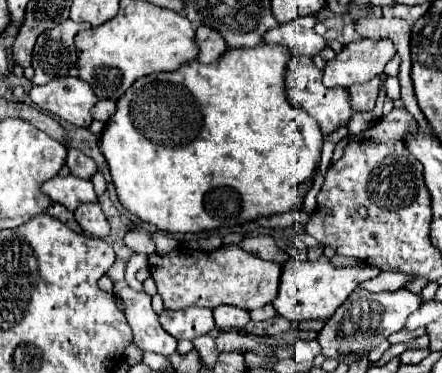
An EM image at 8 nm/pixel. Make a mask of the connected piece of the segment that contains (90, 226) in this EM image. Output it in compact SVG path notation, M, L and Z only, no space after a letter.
M81 204L75 210L75 220L89 236L95 236L95 238L109 236L109 222L101 212L99 204Z

